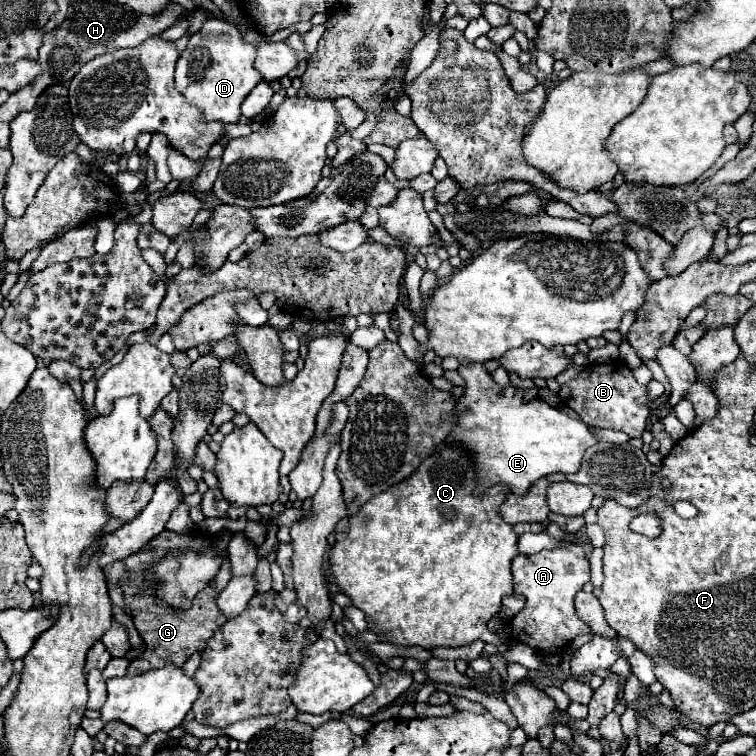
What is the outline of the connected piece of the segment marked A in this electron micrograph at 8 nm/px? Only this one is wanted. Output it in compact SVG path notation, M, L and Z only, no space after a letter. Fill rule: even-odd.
M563 541L555 549L543 549L535 555L517 555L513 559L515 593L527 597L527 605L511 621L511 637L531 645L537 651L565 647L577 635L589 635L587 625L575 613L575 595L589 581L589 561L581 545Z

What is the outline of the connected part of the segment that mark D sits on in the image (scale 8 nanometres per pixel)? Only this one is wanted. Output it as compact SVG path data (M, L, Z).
M207 19L203 27L189 37L187 49L177 61L175 89L187 99L189 105L201 111L203 121L237 123L241 117L241 103L261 81L257 69L253 67L255 53L257 49L241 39L233 23Z

